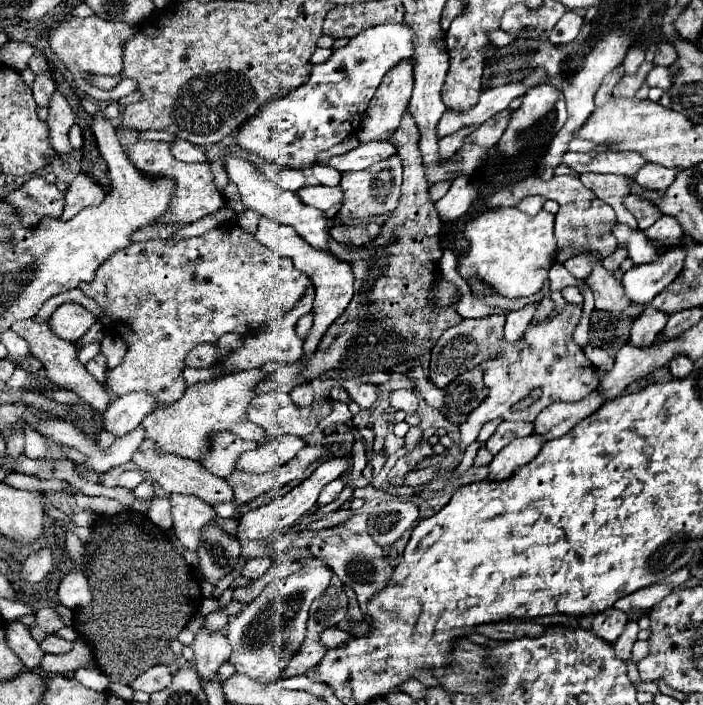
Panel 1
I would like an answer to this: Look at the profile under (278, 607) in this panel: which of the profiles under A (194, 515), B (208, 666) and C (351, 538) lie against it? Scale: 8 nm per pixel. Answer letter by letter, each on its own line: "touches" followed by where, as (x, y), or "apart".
A: apart
B: touches (229, 645)
C: touches (325, 563)

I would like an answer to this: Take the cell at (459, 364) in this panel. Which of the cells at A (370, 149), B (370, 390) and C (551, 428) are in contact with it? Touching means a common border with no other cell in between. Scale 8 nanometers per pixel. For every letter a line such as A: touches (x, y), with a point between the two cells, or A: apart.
A: apart
B: apart
C: apart

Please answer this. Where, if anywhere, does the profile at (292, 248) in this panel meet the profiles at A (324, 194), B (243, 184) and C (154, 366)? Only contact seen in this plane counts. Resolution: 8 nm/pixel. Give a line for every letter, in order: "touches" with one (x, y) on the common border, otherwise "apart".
A: apart
B: touches (297, 233)
C: touches (285, 256)

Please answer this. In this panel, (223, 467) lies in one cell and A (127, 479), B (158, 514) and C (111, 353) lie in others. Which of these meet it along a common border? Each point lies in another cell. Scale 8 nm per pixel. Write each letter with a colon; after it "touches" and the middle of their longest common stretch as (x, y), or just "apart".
A: apart
B: apart
C: apart

